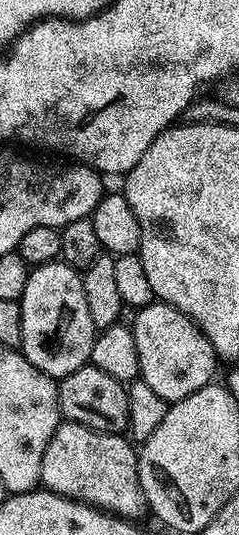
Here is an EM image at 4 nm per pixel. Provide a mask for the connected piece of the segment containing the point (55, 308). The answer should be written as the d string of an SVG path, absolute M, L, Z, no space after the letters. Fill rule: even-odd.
M63 261L31 268L26 293L22 293L20 298L20 308L22 341L19 350L28 358L30 365L59 381L91 360L98 332L94 321L90 321L84 281L77 268Z

